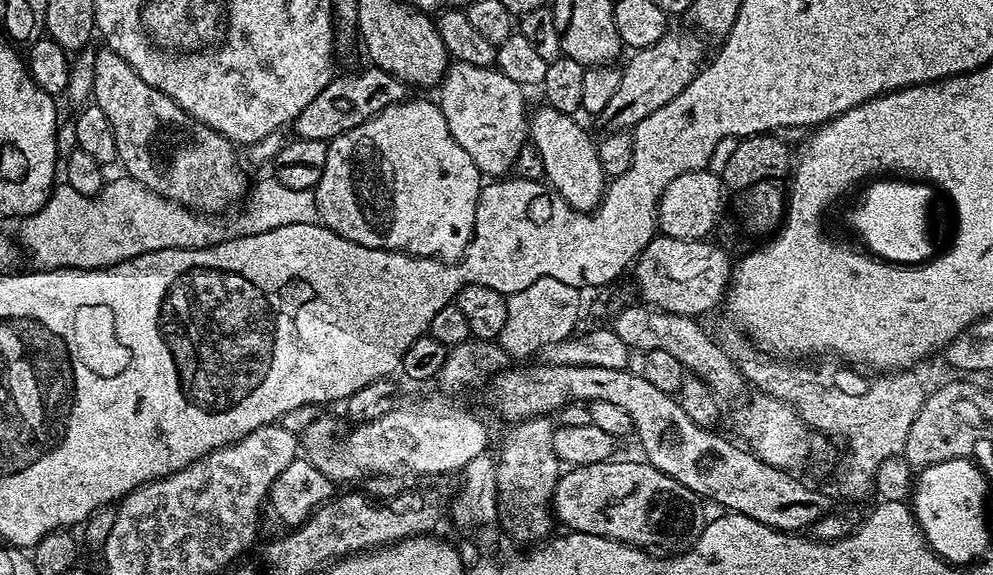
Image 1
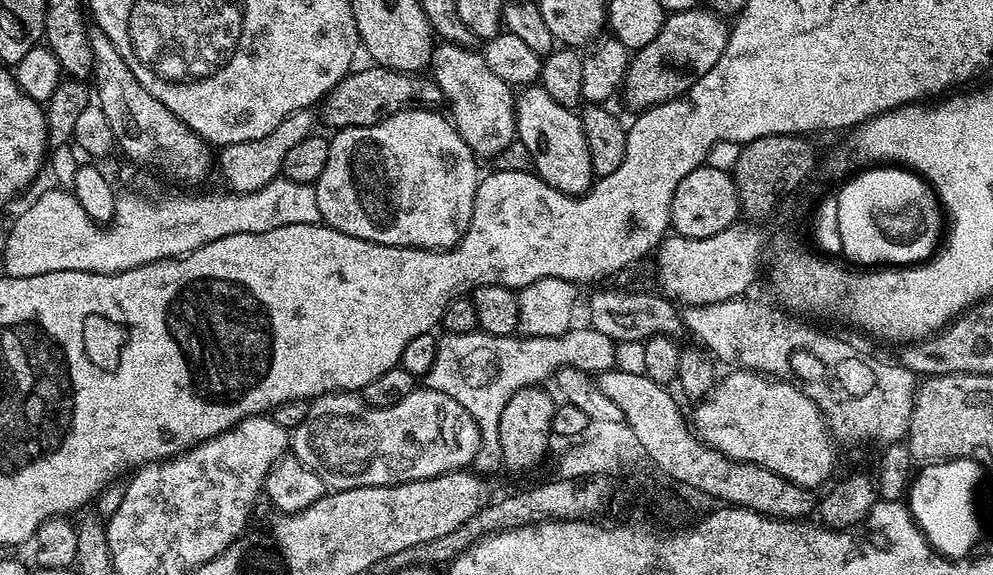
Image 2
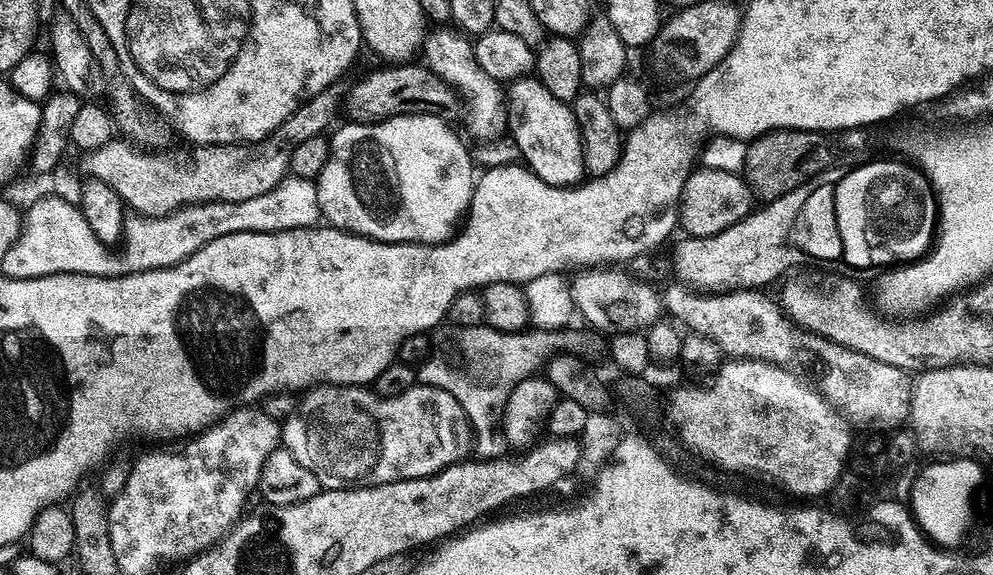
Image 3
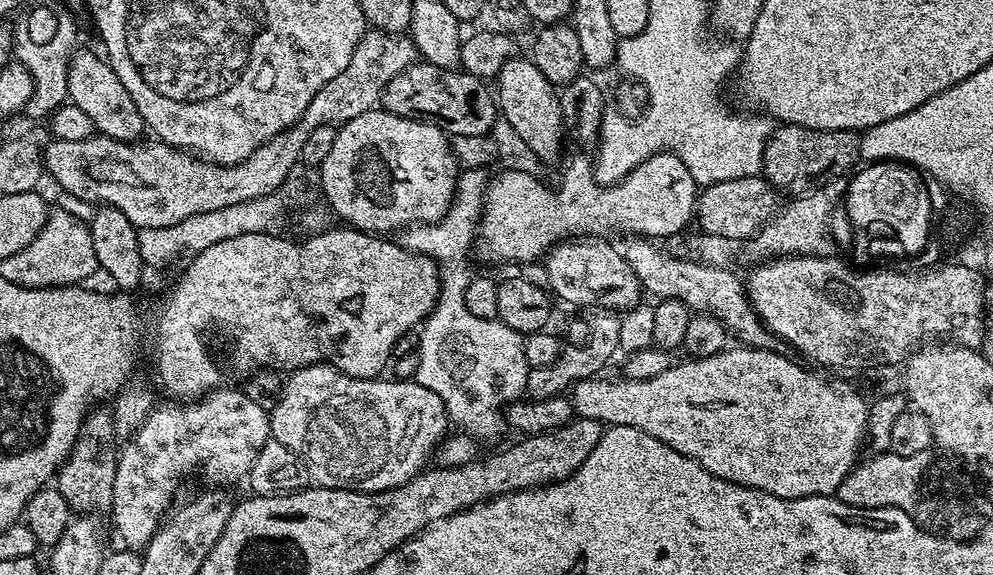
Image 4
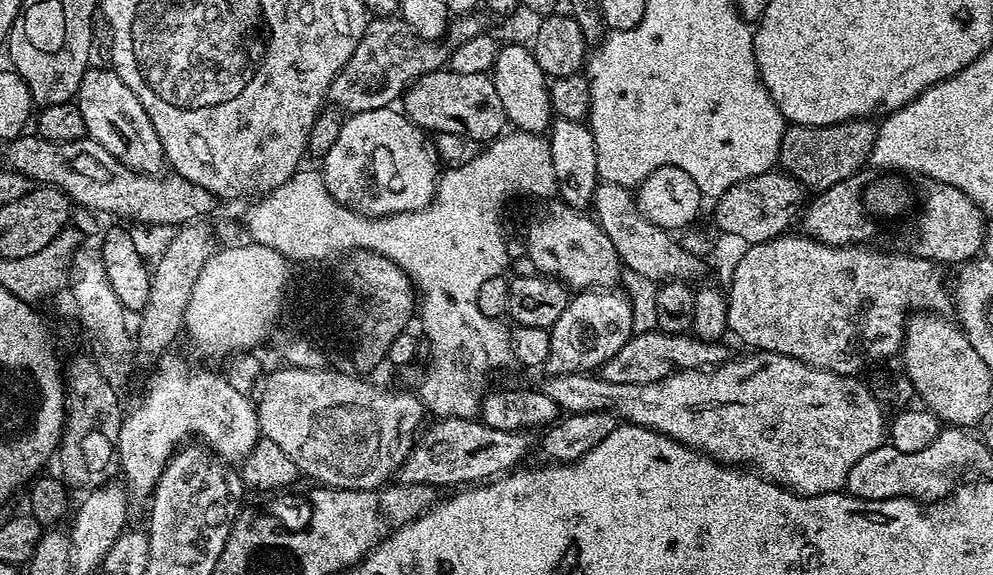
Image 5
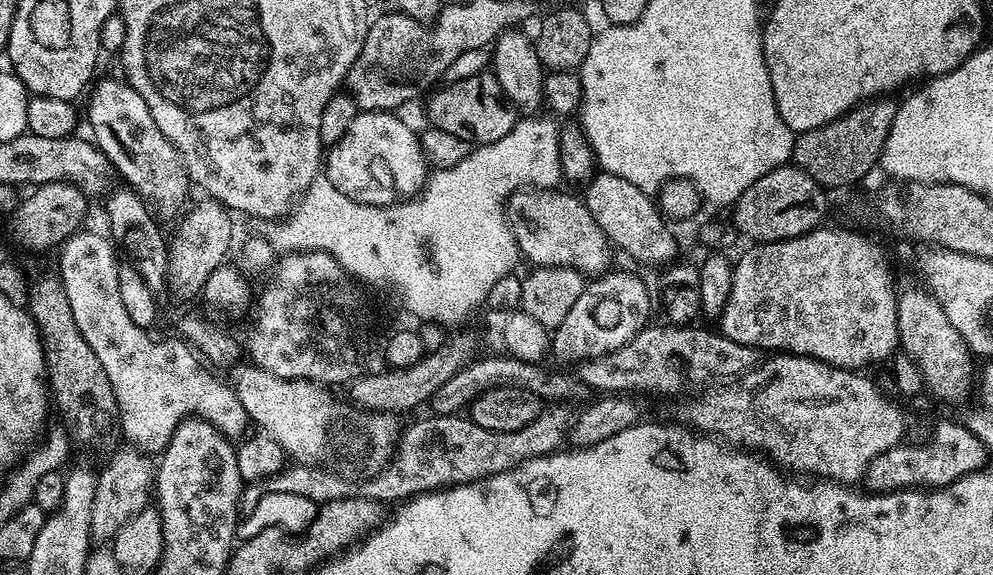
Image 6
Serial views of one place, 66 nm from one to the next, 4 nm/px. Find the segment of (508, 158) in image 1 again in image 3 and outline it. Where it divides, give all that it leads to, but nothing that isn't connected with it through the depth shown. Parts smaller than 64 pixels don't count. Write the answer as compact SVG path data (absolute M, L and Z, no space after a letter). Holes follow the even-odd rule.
M436 26L436 27L440 27L440 28L434 29L433 32L431 29L431 31L429 31L427 35L425 35L424 37L424 43L422 45L423 63L426 65L426 67L429 70L431 70L431 72L441 76L441 78L443 78L445 82L447 82L448 84L451 84L453 88L455 88L459 93L461 93L461 95L463 96L463 99L466 101L466 104L467 104L466 116L468 112L468 118L469 118L468 128L470 131L473 132L474 135L476 135L474 137L477 141L491 140L493 137L497 137L501 135L501 133L505 131L506 125L508 123L508 109L506 107L506 92L505 92L505 89L502 87L501 81L495 80L494 78L490 78L490 74L486 74L486 70L482 70L482 66L478 66L478 62L474 58L474 50L472 49L473 41L469 39L469 37L465 35L465 33L457 30L455 27L452 27L452 26L449 26L449 28L444 28L448 26Z

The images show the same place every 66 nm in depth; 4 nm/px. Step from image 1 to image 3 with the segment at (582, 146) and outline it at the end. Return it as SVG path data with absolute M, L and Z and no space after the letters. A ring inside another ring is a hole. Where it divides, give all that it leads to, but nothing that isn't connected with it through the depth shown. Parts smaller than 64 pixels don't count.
M535 75L521 76L515 82L509 83L506 88L506 107L508 109L507 131L515 140L520 151L523 163L531 167L532 171L547 180L555 188L570 188L582 176L581 144L578 122L572 116L571 107L565 101L556 100L554 94L542 86Z

